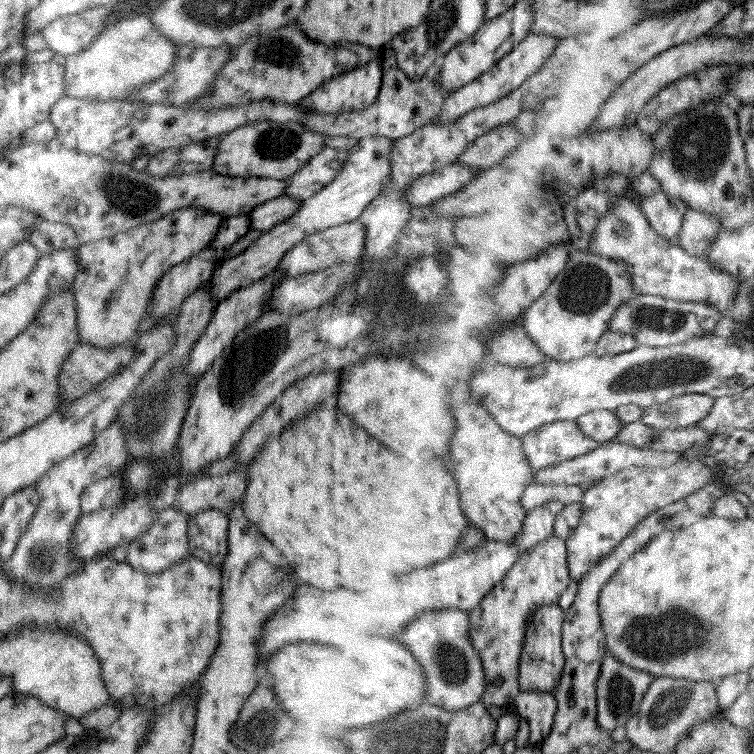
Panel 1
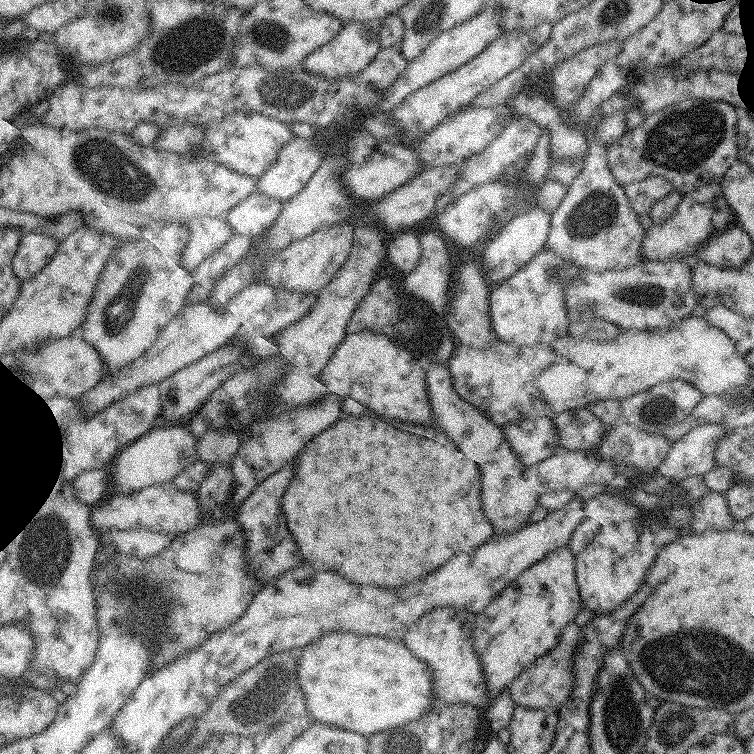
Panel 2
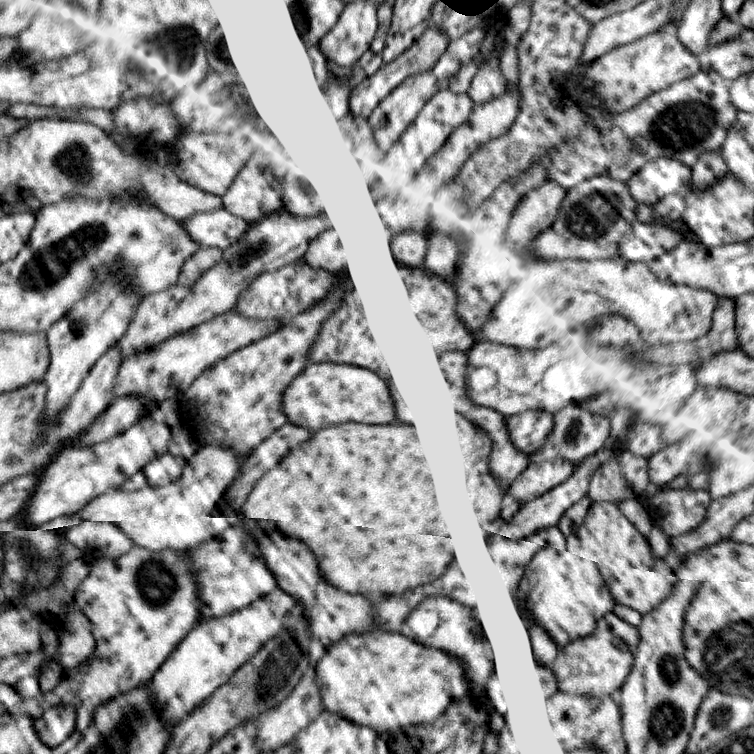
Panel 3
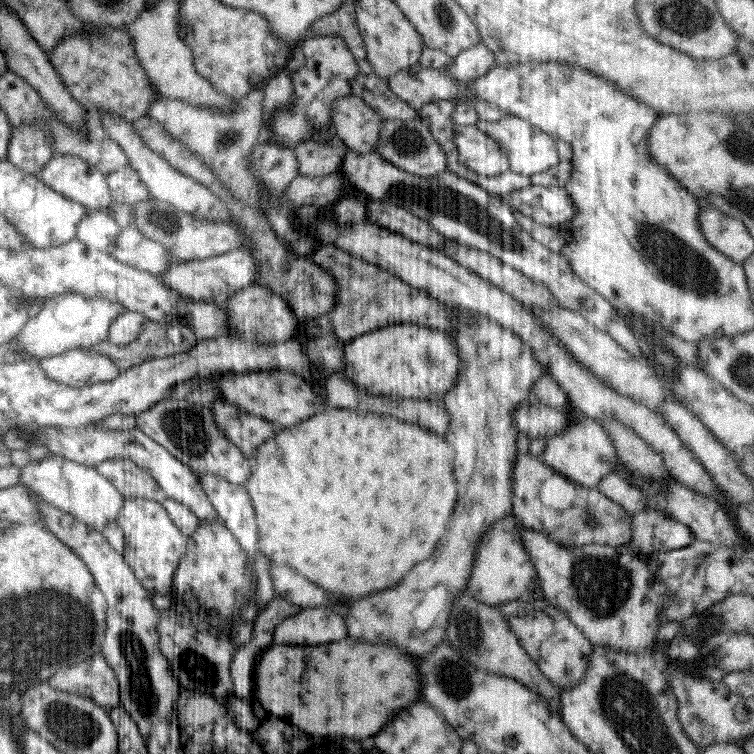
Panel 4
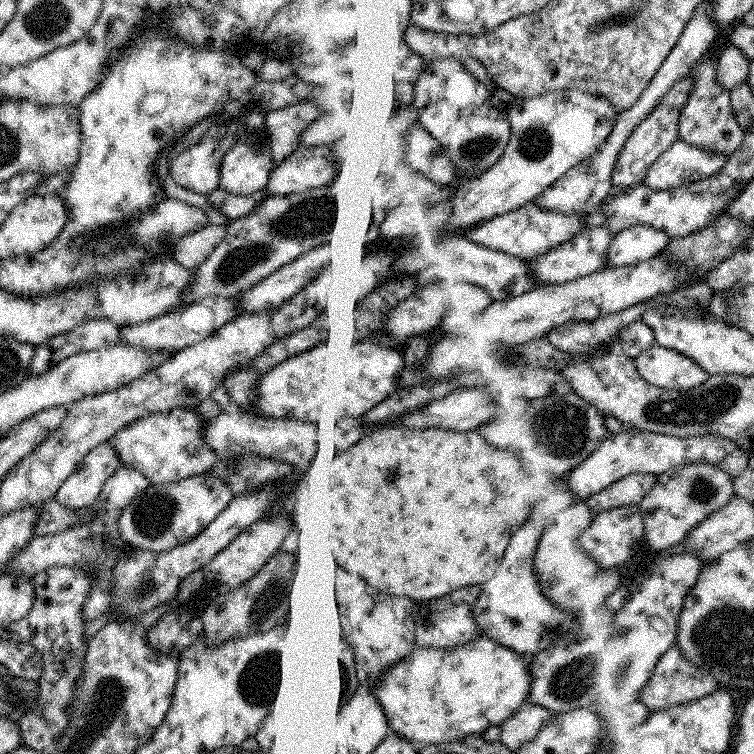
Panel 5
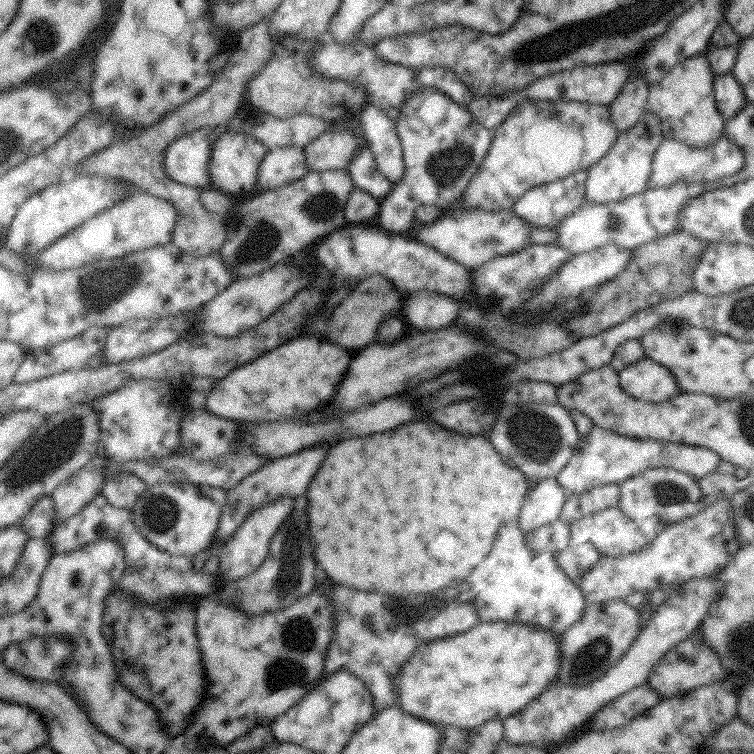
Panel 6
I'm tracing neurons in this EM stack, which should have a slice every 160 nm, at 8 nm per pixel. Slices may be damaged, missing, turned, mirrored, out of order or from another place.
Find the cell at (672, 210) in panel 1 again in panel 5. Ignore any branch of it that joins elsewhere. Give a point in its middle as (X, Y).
(682, 164)

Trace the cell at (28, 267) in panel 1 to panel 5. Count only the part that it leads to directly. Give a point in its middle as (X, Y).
(37, 223)

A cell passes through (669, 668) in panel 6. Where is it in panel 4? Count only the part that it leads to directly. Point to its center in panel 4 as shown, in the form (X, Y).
(93, 680)

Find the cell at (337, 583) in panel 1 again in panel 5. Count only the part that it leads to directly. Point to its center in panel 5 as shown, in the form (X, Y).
(418, 514)

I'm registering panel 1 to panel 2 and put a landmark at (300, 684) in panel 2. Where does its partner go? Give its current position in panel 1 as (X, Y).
(298, 699)

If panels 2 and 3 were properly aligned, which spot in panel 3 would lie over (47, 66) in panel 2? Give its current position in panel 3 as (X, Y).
(28, 71)

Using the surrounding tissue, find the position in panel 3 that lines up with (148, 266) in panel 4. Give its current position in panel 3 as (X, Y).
(601, 262)

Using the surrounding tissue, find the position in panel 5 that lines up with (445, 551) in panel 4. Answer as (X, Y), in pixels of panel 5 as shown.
(291, 556)

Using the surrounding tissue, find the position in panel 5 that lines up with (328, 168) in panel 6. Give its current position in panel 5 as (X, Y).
(327, 170)

